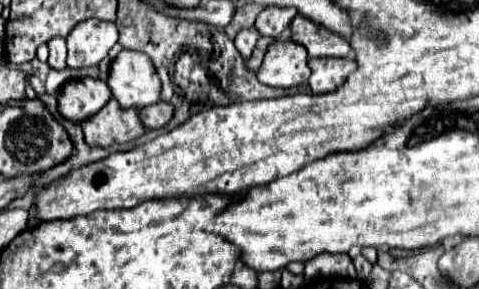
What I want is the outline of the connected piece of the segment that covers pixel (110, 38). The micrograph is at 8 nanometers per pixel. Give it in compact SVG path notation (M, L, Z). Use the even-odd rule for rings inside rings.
M86 19L66 37L68 67L90 67L100 63L118 41L118 29L112 21Z

